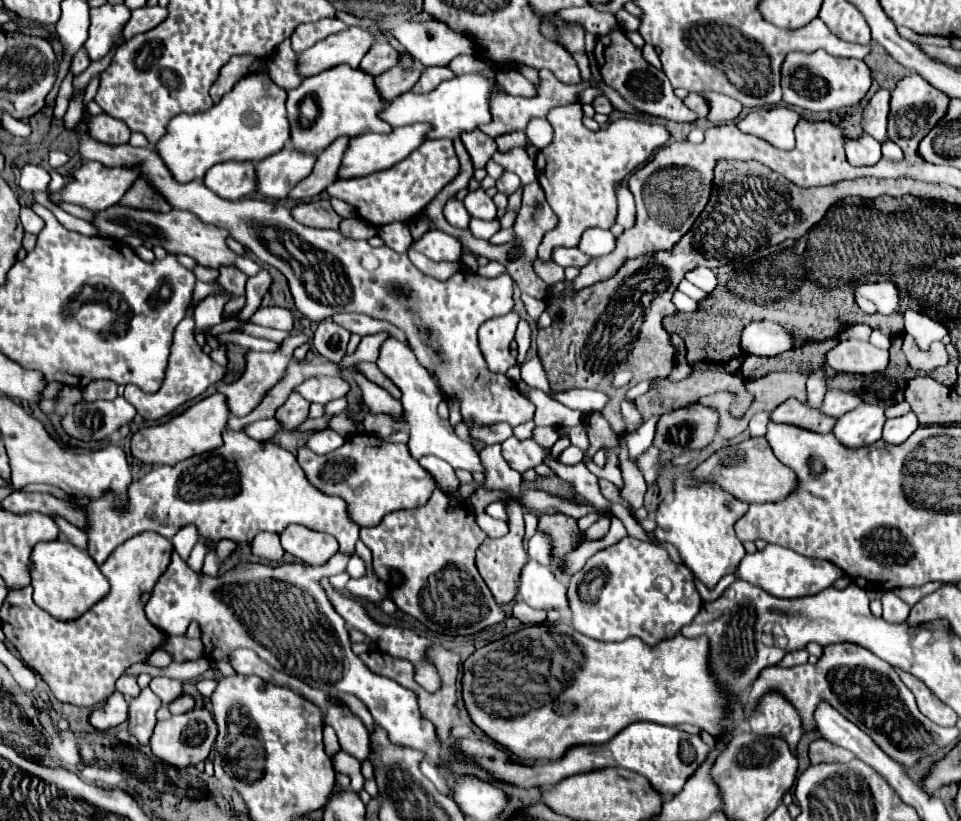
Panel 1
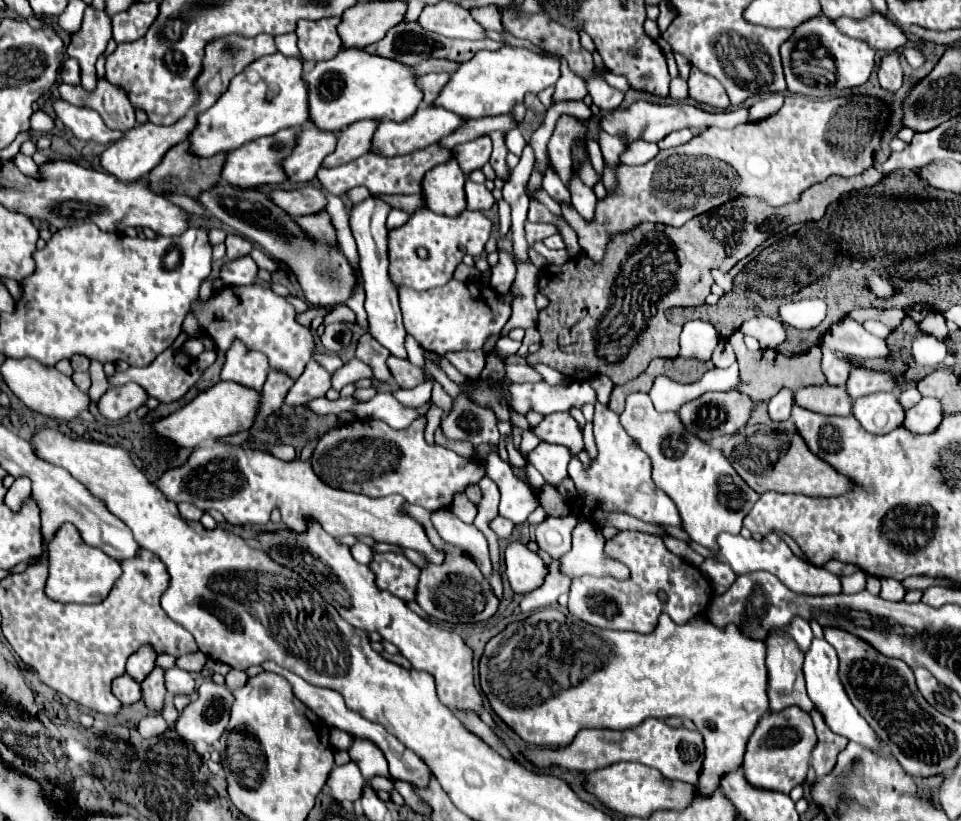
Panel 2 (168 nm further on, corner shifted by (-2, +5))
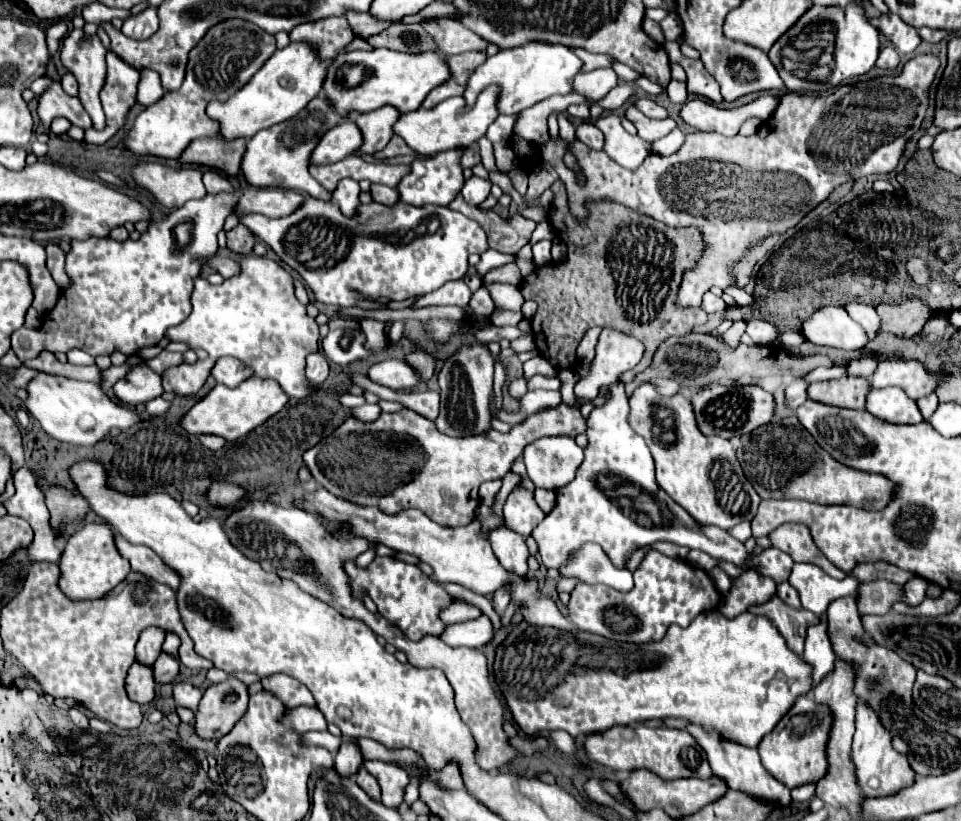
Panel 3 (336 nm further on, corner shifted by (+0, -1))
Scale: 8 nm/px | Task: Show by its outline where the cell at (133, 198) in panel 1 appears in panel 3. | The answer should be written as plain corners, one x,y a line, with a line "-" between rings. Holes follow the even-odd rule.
214,136
194,140
184,150
180,160
188,164
206,164
210,168
226,172
228,176
236,176
240,174
244,152
246,140
222,140
220,136

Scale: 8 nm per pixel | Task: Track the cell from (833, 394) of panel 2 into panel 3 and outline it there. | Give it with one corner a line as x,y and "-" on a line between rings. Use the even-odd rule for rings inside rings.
842,376
838,380
812,382
808,388
808,396
812,400
840,408
856,408
856,410
864,408
868,392
870,392
870,380
860,376

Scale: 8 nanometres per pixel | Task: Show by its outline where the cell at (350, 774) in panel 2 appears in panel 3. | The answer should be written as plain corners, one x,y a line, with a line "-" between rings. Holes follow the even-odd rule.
344,740
334,758
334,768
338,768
338,772
344,776
354,776
354,772
358,772
358,768
362,766
362,762
364,760
362,760
362,754
358,752
358,742

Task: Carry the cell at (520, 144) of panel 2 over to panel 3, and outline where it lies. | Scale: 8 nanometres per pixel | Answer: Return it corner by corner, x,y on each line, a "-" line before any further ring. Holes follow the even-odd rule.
452,148
446,152
440,152
428,160
414,160
410,164
410,172
398,182
398,194
400,200
412,206
424,206
424,204
438,204
438,206
448,206
454,196
460,192
464,184
462,168
460,168
460,148

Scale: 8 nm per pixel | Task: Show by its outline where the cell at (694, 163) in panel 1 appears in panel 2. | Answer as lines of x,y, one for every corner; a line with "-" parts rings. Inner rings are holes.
788,96
782,110
776,116
770,116
760,122
746,122
732,130
724,128
706,128
690,142
660,150
648,164
644,166
620,166
618,168
618,190
614,196
606,196
606,200
598,202
594,222
584,222
584,218
572,208
564,206
562,214
568,224
576,230
580,246
592,256
592,262
600,262
606,254
606,246
612,236
626,234
640,226
640,222
660,222
668,226
682,226
692,216
708,212
714,206
724,204
726,200
746,194
760,196
772,206
782,206
796,200
806,188
812,184
824,182
828,176
856,176
868,166
872,166
870,154
880,144
880,134
884,130
884,122
888,118
886,106
876,98
864,96
842,96
834,100
812,100
804,96

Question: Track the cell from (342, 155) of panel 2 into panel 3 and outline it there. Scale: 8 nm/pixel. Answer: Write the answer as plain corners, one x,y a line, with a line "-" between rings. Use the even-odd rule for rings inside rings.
378,108
378,112
366,112
362,116
354,116
356,124
364,134
364,144
356,152
356,156
362,152
366,154
380,152
394,136
394,120
398,118
400,112
396,108

